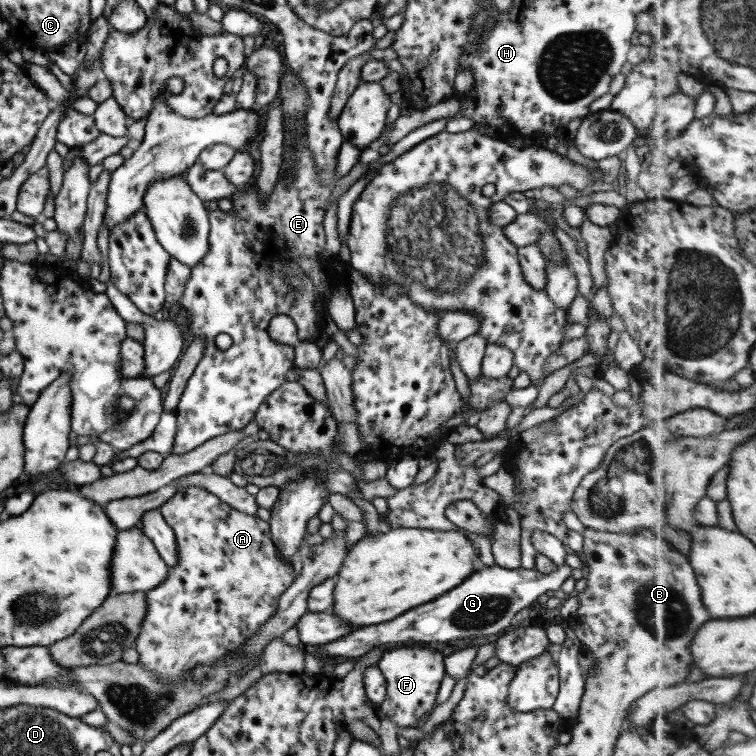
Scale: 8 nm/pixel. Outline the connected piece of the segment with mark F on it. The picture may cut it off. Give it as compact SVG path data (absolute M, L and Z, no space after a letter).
M410 644L385 651L376 662L380 674L385 679L386 696L383 702L374 709L382 719L397 727L417 726L416 721L431 713L433 702L444 676L444 664L439 652L433 651L422 644Z

